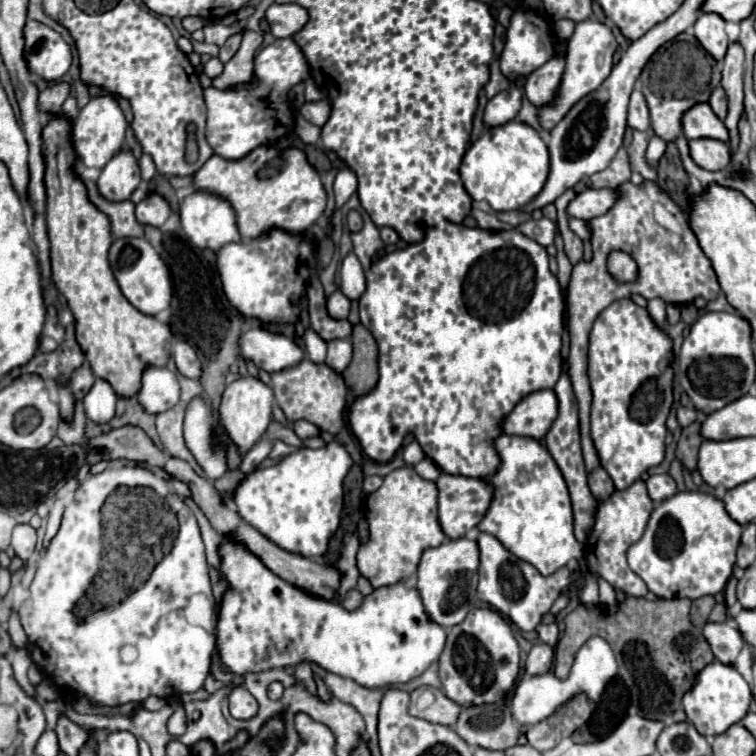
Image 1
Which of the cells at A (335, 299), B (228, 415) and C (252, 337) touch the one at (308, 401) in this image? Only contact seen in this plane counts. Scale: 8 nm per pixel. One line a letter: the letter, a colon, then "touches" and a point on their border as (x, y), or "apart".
A: apart
B: touches (273, 392)
C: touches (288, 368)

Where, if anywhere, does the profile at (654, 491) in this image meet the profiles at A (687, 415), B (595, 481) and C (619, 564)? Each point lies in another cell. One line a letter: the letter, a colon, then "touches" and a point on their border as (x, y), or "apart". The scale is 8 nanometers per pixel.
A: apart
B: apart
C: touches (648, 494)

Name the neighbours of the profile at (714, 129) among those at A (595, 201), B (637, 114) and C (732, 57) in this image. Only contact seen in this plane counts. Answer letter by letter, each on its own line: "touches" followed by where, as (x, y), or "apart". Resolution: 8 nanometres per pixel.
A: apart
B: apart
C: touches (726, 130)

